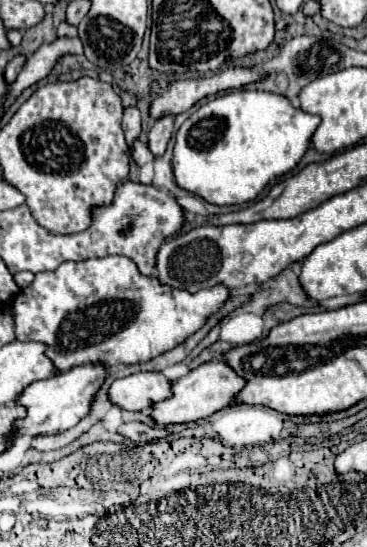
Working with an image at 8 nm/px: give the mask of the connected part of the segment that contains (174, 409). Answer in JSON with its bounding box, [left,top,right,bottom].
[152,361,244,425]

